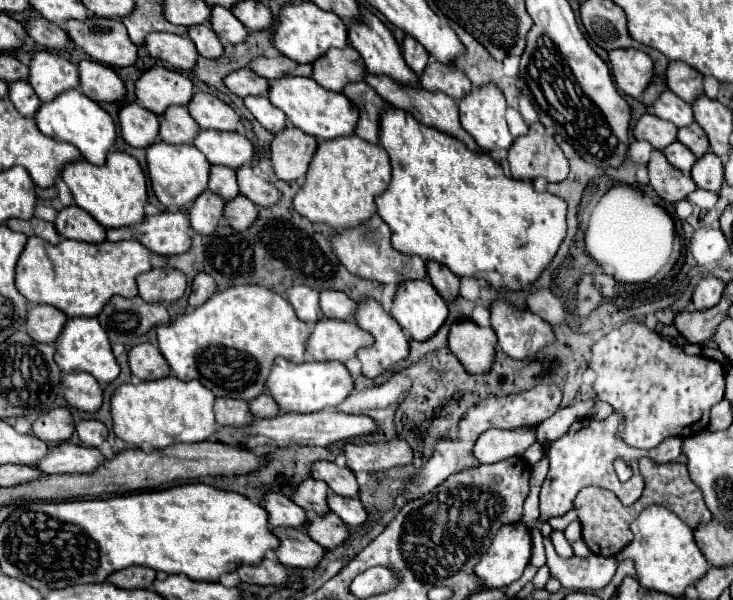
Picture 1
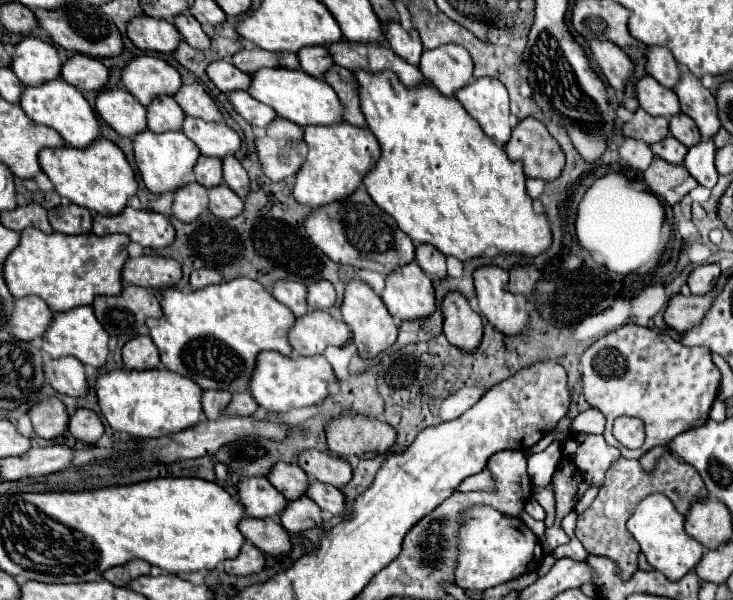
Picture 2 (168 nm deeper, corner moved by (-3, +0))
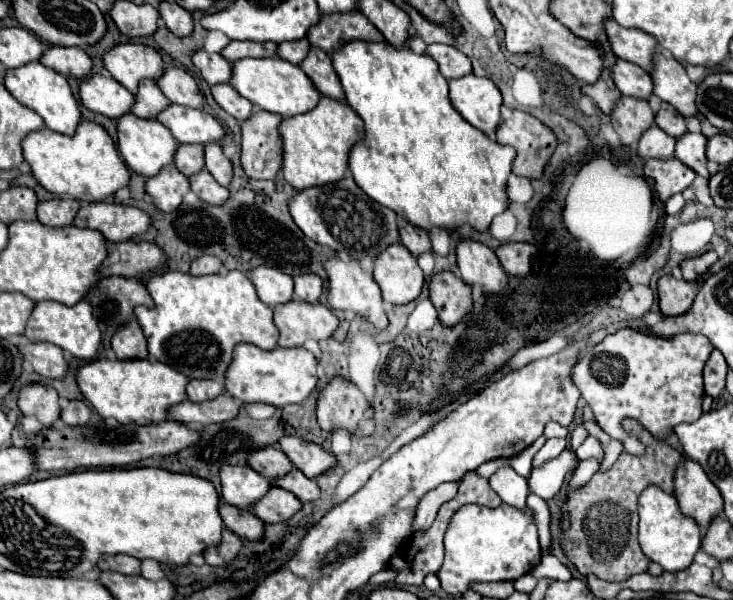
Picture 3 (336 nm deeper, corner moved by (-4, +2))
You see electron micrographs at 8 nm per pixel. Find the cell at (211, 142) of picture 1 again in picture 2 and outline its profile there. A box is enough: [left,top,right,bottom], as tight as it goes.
[183,116,241,160]

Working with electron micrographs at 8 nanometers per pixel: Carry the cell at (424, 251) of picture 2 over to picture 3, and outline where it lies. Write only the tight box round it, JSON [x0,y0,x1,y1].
[400,222,432,256]

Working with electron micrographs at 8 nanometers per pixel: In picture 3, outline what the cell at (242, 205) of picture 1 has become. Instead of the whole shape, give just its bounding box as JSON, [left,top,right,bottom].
[188,170,228,204]

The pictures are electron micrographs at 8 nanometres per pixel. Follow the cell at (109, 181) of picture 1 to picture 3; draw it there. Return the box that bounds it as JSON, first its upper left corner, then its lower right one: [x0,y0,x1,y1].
[22,120,128,202]

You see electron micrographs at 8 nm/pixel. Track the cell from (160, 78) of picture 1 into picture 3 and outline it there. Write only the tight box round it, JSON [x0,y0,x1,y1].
[102,44,164,94]

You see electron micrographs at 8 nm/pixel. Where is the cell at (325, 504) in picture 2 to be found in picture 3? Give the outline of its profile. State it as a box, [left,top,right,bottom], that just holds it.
[268,470,320,502]

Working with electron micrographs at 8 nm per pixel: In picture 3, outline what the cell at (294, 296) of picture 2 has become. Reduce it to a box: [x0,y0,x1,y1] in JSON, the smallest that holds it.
[250,266,294,306]

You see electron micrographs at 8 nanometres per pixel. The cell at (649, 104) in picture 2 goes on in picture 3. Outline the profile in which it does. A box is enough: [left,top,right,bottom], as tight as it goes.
[612,60,652,100]

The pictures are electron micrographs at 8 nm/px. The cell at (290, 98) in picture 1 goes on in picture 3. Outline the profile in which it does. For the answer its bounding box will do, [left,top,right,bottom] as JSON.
[230,58,320,118]

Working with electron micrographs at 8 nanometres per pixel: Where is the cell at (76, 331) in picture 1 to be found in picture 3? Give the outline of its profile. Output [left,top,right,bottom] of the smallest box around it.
[24,300,100,360]

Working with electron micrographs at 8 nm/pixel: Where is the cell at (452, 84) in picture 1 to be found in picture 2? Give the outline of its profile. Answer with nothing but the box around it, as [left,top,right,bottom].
[419,44,473,96]

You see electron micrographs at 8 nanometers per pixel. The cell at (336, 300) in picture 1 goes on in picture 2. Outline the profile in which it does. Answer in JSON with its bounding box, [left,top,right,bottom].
[307,280,337,310]

